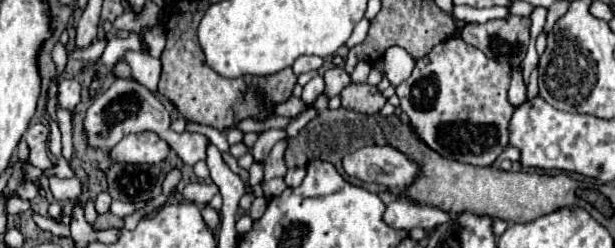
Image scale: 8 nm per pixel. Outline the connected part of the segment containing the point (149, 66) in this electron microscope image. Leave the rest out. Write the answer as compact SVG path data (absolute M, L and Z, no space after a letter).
M127 52L125 60L131 66L131 76L157 94L157 84L161 78L161 60L151 58L143 52Z

